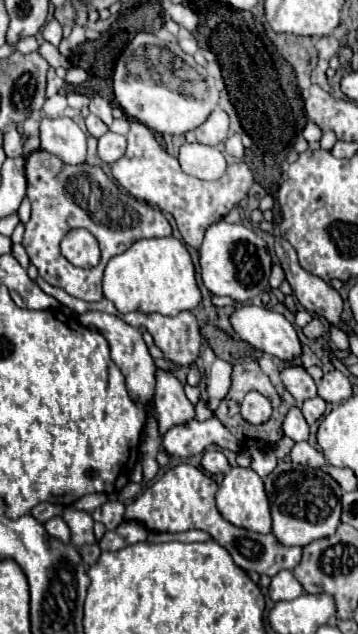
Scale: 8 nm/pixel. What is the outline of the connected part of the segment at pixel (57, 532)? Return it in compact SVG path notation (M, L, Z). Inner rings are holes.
M52 517L48 523L44 523L44 529L50 537L60 539L62 543L70 543L70 533L68 533L68 525L64 523L62 517Z

